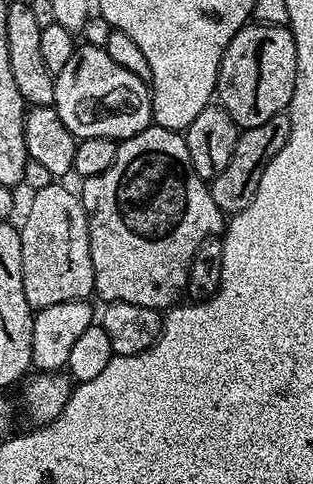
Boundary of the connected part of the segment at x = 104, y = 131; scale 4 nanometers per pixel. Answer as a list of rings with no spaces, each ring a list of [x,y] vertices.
[[[80,44],[73,59],[65,63],[60,73],[55,74],[55,103],[61,123],[69,127],[76,138],[110,137],[122,139],[137,135],[152,124],[151,91],[148,82],[143,81],[133,71],[113,63],[98,44]]]

